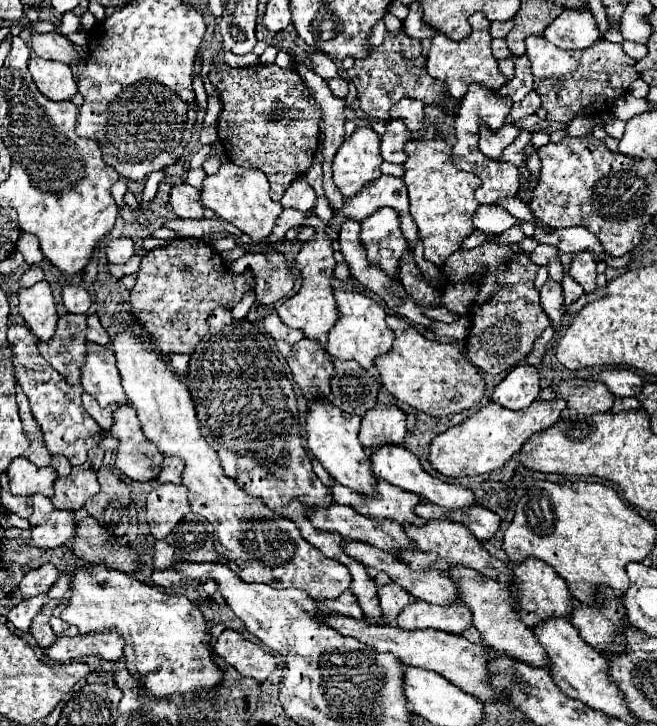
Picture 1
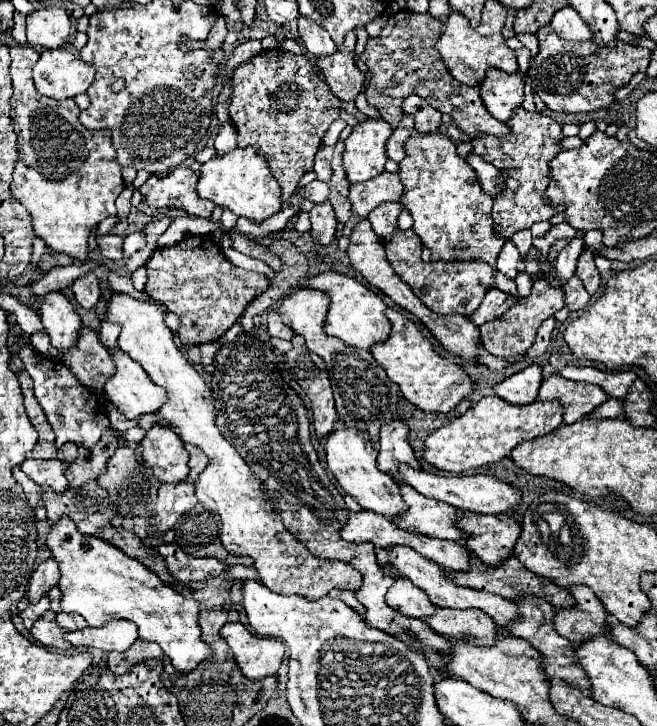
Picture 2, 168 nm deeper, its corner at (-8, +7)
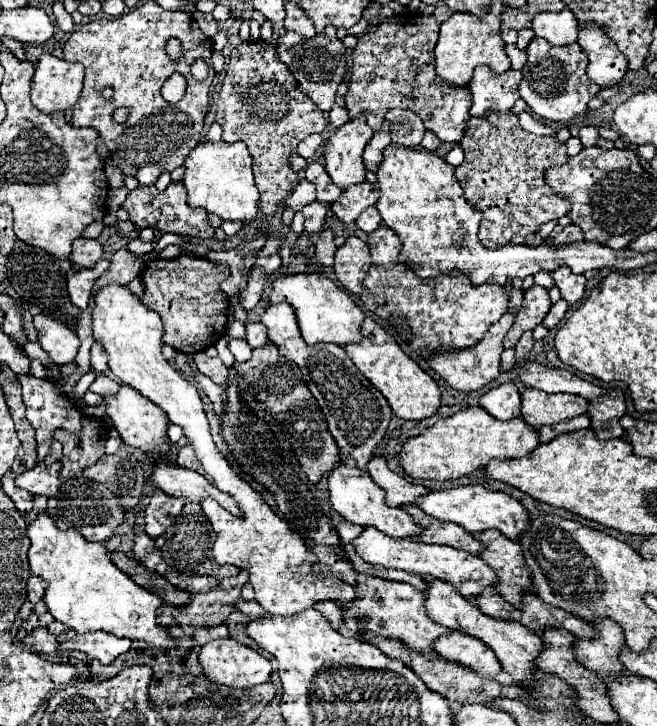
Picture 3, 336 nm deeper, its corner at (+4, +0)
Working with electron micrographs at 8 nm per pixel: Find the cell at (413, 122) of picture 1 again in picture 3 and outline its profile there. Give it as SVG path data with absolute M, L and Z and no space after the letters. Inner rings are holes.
M396 108L386 114L386 120L390 122L390 136L392 136L394 144L406 146L406 148L416 148L422 142L426 128L414 112Z

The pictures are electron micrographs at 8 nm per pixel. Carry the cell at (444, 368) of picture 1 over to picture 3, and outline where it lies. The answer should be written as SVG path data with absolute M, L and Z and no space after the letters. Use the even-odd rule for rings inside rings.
M366 318L362 322L362 342L346 344L344 350L348 352L350 360L356 368L386 396L392 412L404 420L422 420L440 408L440 388L436 380L426 374L396 342L396 338L386 332L374 318Z

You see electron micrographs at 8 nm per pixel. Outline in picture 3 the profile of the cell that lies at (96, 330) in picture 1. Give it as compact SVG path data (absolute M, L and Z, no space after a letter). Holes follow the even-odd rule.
M96 340L94 346L92 346L90 364L92 364L92 370L98 372L98 374L108 372L108 356L106 356L106 352L104 352L104 346L102 346L98 340Z

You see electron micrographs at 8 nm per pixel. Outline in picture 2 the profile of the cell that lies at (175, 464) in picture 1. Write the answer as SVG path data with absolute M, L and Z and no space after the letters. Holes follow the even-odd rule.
M186 445L186 449L190 451L190 481L194 483L196 477L206 469L210 457L204 457L204 451L198 449L198 447L192 447L192 445Z

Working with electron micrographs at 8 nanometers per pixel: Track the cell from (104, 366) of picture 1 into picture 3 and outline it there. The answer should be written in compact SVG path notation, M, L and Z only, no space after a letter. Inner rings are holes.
M122 384L118 394L104 396L104 410L106 410L106 416L112 420L114 428L118 430L118 434L122 436L124 444L140 448L144 452L158 450L158 452L166 454L170 450L170 442L166 436L168 418L156 404L152 404L146 396L140 396L140 392L136 392L132 386Z

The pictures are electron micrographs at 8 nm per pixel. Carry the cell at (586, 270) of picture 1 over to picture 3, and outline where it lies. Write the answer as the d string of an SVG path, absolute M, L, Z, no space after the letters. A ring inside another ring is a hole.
M558 268L552 272L554 284L560 288L562 298L570 304L576 304L582 300L586 290L586 278L584 274L574 274L570 268Z

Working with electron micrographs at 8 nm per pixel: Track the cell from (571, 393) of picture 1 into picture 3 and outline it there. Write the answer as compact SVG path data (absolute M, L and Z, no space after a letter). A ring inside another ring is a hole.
M526 388L522 392L522 418L534 426L552 426L588 410L588 400L576 394L548 394L544 390Z

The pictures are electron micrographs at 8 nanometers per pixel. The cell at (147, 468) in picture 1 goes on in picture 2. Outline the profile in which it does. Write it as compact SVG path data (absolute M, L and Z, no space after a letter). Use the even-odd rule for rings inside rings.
M156 425L148 431L148 435L140 445L142 445L144 463L162 483L170 483L170 481L180 483L188 477L190 455L184 449L180 437L172 429Z

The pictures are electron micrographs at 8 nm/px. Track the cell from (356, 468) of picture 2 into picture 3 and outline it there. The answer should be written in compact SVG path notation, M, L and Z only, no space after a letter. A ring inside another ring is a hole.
M346 460L338 462L332 472L328 472L328 490L330 490L330 502L334 510L348 522L358 526L374 526L380 532L392 536L392 538L410 538L420 534L420 526L412 522L412 516L406 514L402 508L392 508L384 502L384 490L378 488L368 472L358 470L356 466L348 466Z

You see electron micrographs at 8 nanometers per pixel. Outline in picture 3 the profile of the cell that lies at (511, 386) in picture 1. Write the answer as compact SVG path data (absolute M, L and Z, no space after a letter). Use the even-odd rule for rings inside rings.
M504 382L480 396L480 406L496 420L520 416L520 390L514 382Z

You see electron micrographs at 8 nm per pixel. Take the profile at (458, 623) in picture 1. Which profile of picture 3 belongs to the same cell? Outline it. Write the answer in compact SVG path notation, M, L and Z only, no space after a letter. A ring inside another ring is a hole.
M448 632L448 636L440 636L434 644L436 652L446 660L458 662L482 674L484 678L494 678L500 670L500 662L496 660L494 652L474 636L464 636L464 632Z

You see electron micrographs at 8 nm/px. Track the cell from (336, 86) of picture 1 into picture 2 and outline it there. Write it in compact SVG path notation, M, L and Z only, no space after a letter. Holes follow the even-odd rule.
M350 31L344 45L336 53L330 57L320 55L314 59L318 69L324 73L328 87L342 101L354 101L364 87L364 73L354 63L354 47L356 33Z

